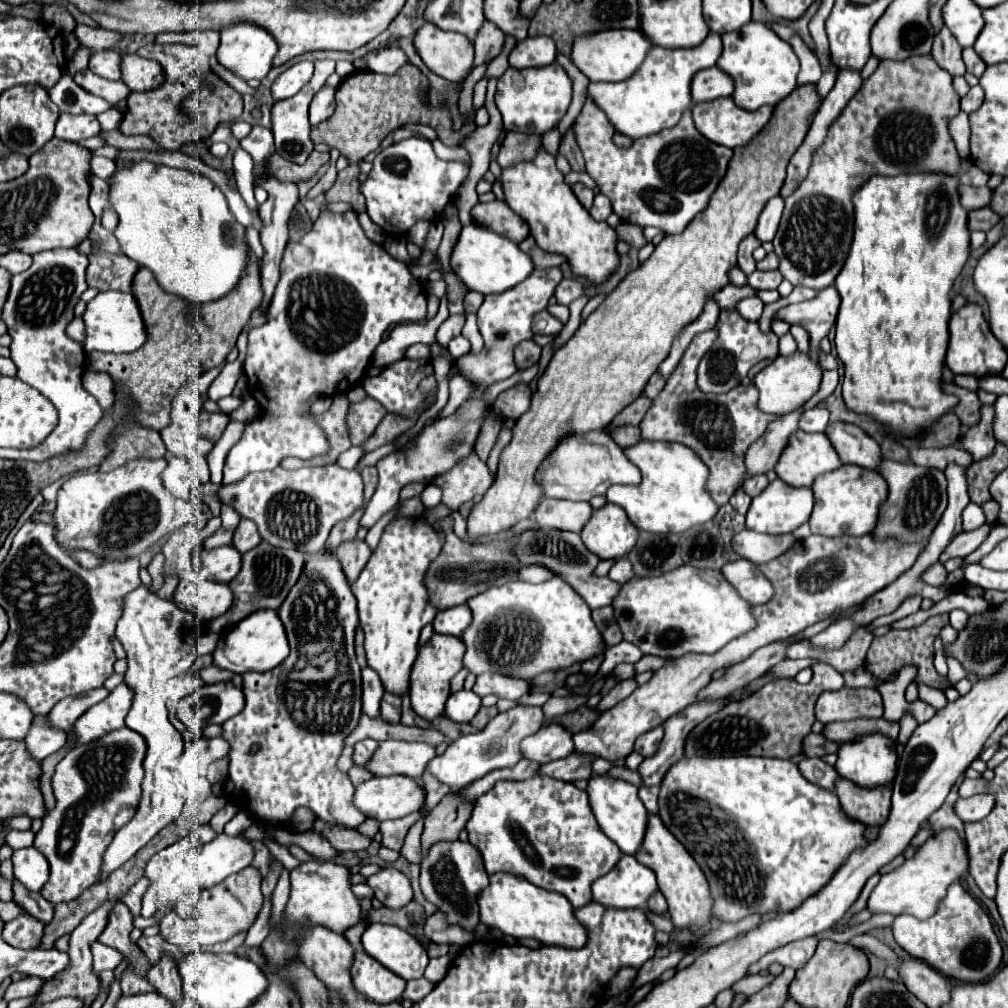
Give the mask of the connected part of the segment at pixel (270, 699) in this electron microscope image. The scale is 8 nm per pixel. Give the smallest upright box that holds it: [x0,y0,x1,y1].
[221,649,365,827]

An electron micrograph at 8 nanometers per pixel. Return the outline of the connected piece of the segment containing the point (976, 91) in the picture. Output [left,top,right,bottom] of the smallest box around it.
[961,85,985,113]

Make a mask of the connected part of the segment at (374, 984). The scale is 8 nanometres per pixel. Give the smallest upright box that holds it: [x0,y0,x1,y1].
[351,949,405,1005]

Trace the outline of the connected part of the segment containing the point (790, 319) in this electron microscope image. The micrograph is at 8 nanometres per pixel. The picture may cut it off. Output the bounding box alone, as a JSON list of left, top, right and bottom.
[773,287,839,363]

